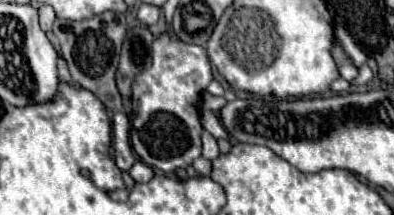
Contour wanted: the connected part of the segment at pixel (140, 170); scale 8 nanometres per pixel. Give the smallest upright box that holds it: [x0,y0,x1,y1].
[129,161,155,183]

